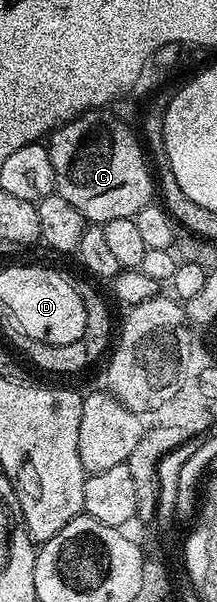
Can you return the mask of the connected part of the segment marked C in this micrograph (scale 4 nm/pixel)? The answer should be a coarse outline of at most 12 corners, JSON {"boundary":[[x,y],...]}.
{"boundary":[[105,108],[48,137],[56,191],[90,223],[134,218],[156,181]]}

